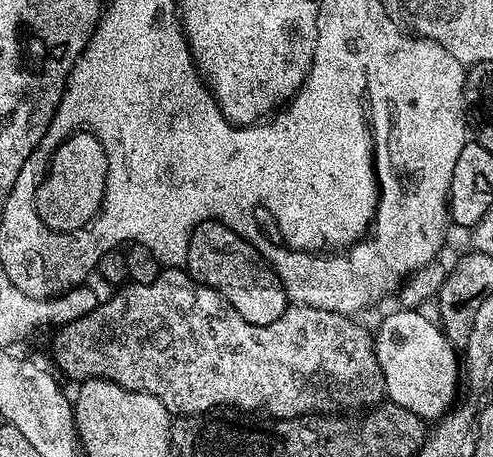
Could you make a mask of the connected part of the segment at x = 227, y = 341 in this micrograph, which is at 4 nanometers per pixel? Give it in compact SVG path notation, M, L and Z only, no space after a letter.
M165 268L160 271L156 276L150 277L147 282L138 282L134 281L132 283L133 286L129 286L130 284L122 285L120 288L114 289L117 290L113 295L110 296L109 299L102 301L93 310L87 312L82 319L75 320L73 323L67 323L60 327L59 333L61 335L58 336L57 339L53 342L53 358L57 361L57 366L62 370L63 373L66 374L69 378L77 378L76 380L88 380L91 378L108 378L109 381L115 382L120 386L127 388L128 390L142 390L145 394L150 394L151 396L155 396L161 401L165 407L169 410L170 415L173 416L184 416L187 414L208 414L210 410L216 410L218 408L236 408L238 410L243 410L246 412L260 412L265 416L272 416L275 418L298 418L299 416L303 416L304 414L324 414L326 412L345 412L348 406L361 406L360 408L372 408L378 403L382 401L386 397L385 393L385 381L383 380L383 376L381 375L381 369L379 368L379 362L377 360L377 353L375 352L375 348L373 347L373 343L375 341L374 335L371 333L371 330L368 330L365 326L360 326L356 321L358 320L356 317L340 314L339 312L327 312L323 308L311 308L310 306L298 306L296 304L290 304L285 307L285 311L283 312L283 316L279 316L279 320L275 320L271 324L267 324L266 326L253 326L247 320L243 320L243 316L239 316L239 312L235 312L235 308L229 301L223 297L223 295L218 292L215 288L211 288L210 286L204 286L201 282L197 282L193 278L190 278L188 273L184 269L181 268Z

